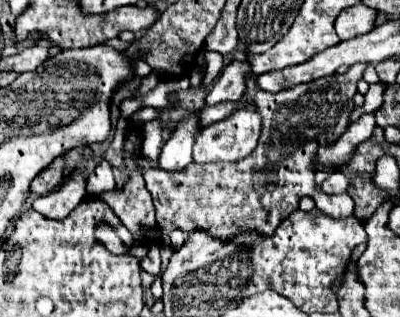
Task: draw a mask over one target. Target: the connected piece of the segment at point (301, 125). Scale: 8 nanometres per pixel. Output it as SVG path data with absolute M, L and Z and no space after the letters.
M354 65L346 73L334 73L324 79L316 79L312 83L302 83L296 87L290 87L288 91L280 91L276 95L260 91L254 83L256 75L248 75L248 87L246 87L246 101L256 103L258 113L262 115L262 135L258 141L258 147L250 157L238 163L208 163L198 165L190 163L184 171L164 171L162 167L150 167L144 171L146 187L152 193L154 207L156 207L156 223L162 231L170 231L172 227L182 227L184 231L190 229L208 229L220 239L232 239L236 233L244 229L256 229L264 235L272 235L272 231L280 225L282 219L286 219L292 211L298 209L298 201L308 195L316 201L316 207L324 211L330 217L346 219L354 215L354 201L340 195L326 195L320 193L314 187L314 153L320 145L332 143L338 139L350 125L350 115L354 109L354 93L356 93L356 81L362 77L366 65Z

